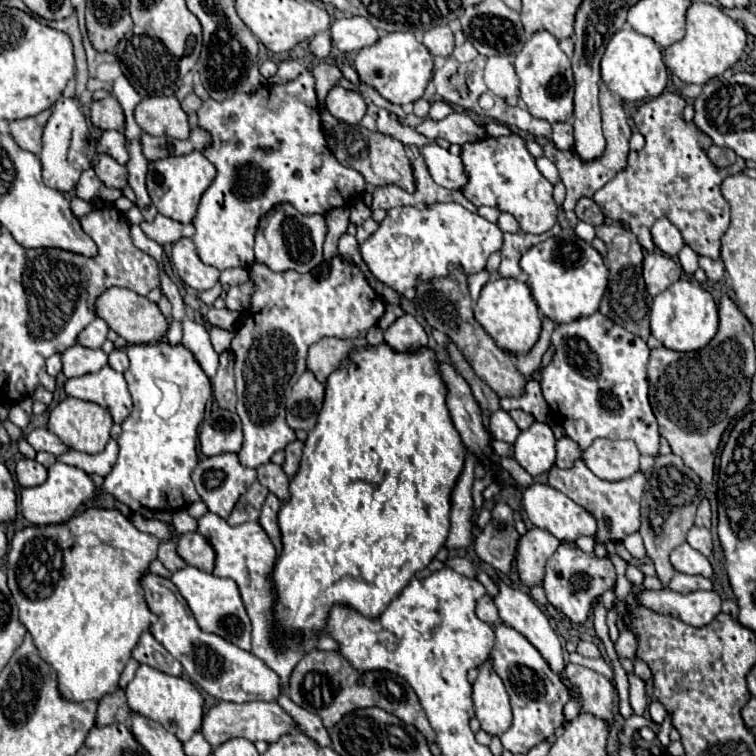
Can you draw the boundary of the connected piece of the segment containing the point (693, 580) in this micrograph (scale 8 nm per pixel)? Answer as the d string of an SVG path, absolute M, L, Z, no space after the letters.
M676 572L674 578L670 580L668 588L674 592L686 594L686 592L694 592L694 590L712 590L712 582L704 576L688 576L688 574Z

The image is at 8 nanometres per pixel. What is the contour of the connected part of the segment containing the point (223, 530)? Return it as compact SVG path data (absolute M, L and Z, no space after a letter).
M212 512L198 518L198 532L210 542L210 546L216 552L216 562L214 562L212 574L222 576L222 578L232 578L238 584L242 602L252 620L252 654L262 658L266 662L266 666L274 668L274 672L278 672L278 676L282 676L282 686L286 688L294 664L298 664L298 660L316 646L316 640L310 640L310 644L294 644L294 640L290 640L284 652L276 652L276 648L274 648L274 640L272 640L274 594L272 594L272 584L270 584L268 576L276 562L276 550L270 544L270 538L266 536L266 532L262 532L262 526L258 522L230 526L224 518L220 518L218 514L212 514Z

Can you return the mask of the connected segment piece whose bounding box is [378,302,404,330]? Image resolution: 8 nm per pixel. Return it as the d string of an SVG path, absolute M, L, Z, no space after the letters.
M386 302L386 312L384 312L384 316L380 318L378 326L380 326L382 330L386 330L386 328L388 328L394 320L398 320L400 316L404 316L402 306L400 306L400 304L390 304L390 302Z

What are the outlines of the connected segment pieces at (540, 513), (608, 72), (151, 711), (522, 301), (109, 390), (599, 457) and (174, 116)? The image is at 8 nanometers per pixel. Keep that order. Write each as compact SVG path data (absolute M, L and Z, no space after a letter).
M548 484L528 486L524 492L524 498L522 498L522 504L524 504L524 510L528 514L528 520L538 528L546 528L558 540L574 542L578 538L578 534L580 536L594 536L596 534L594 516L588 510L584 510L582 506L578 506L576 502L572 502L566 494L562 494L560 490L548 486Z
M622 28L612 36L602 56L600 74L608 90L624 102L642 102L656 98L664 92L668 82L668 72L662 62L662 50L654 44L654 40L634 32L632 28Z
M140 664L134 680L126 686L126 700L130 710L158 722L162 728L174 734L180 742L188 742L200 730L202 716L204 716L204 698L186 678L168 676L152 666Z
M514 278L490 280L478 296L478 302L474 306L474 316L502 350L508 350L516 356L526 354L536 344L542 328L542 318L530 294L528 284L518 282Z
M110 366L94 374L68 378L64 382L64 392L72 398L104 406L118 424L130 414L130 392L124 374L114 372Z
M598 438L584 450L586 466L602 480L618 482L638 472L640 452L632 440Z
M176 96L144 98L134 110L134 118L142 132L150 136L170 136L178 140L186 140L186 136L190 136L188 116Z

